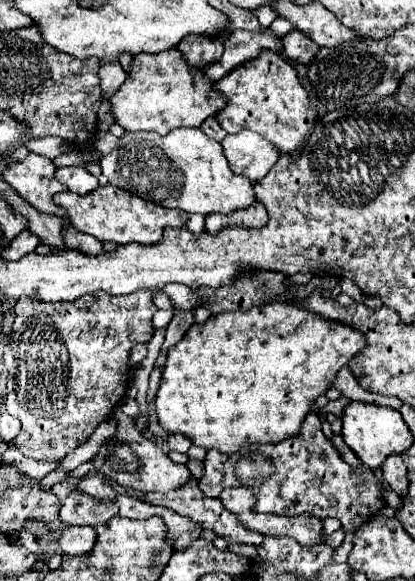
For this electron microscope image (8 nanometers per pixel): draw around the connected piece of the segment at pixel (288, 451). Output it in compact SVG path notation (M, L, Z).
M310 412L304 418L302 432L278 442L278 444L272 444L270 450L268 450L268 446L260 446L256 452L270 458L270 462L276 468L274 476L270 476L270 480L264 482L264 484L270 482L270 490L258 490L258 506L256 506L258 512L280 514L280 516L310 514L310 516L316 516L320 520L330 516L330 518L338 518L340 524L342 524L342 530L348 534L348 532L356 532L364 522L368 522L372 516L376 516L380 508L386 506L386 502L382 498L382 484L376 478L376 474L372 478L372 470L368 466L346 464L340 458L338 450L332 446L332 442L322 434L322 422L314 412Z

